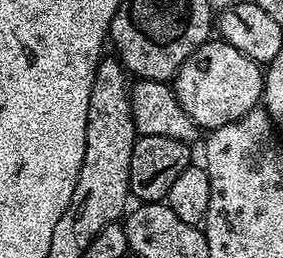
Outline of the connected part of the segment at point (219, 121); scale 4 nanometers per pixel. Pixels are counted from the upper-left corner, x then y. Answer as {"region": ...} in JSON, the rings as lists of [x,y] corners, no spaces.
{"region":[[[215,37],[200,45],[185,61],[185,65],[181,65],[173,86],[177,101],[181,101],[181,109],[193,117],[200,129],[213,132],[260,106],[264,78],[265,71],[260,64],[245,57],[241,49],[233,49],[233,45]]]}

